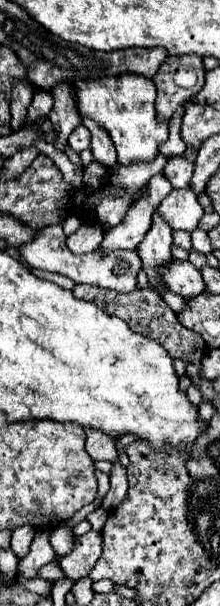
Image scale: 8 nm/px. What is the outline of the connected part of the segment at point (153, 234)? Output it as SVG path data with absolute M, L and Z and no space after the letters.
M155 210L151 230L147 232L145 240L139 244L139 258L143 262L143 270L147 272L151 284L155 288L165 288L163 282L159 282L159 270L167 266L167 262L173 260L171 256L171 244L173 244L173 230L163 220L163 216Z

